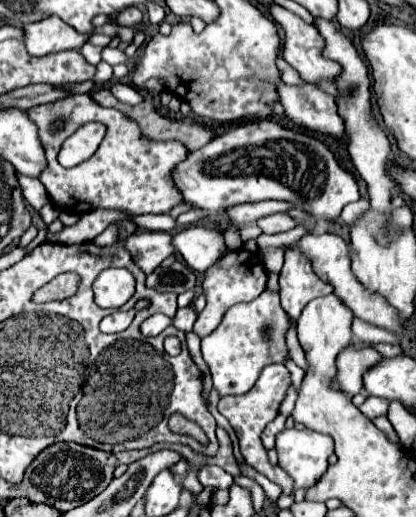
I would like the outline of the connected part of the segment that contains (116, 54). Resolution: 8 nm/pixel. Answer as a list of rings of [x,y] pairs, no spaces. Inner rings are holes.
[[[104,47],[102,49],[102,61],[106,61],[108,65],[118,65],[118,63],[126,63],[126,57],[120,49],[112,49],[112,47]]]

